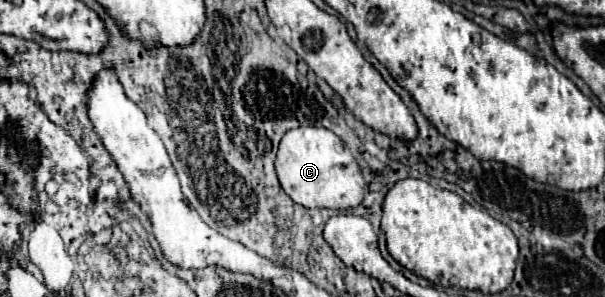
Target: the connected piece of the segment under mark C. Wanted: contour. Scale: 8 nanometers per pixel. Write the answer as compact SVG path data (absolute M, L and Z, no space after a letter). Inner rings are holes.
M322 126L294 128L284 134L276 154L276 172L284 192L304 208L356 208L364 198L366 182L346 144Z

